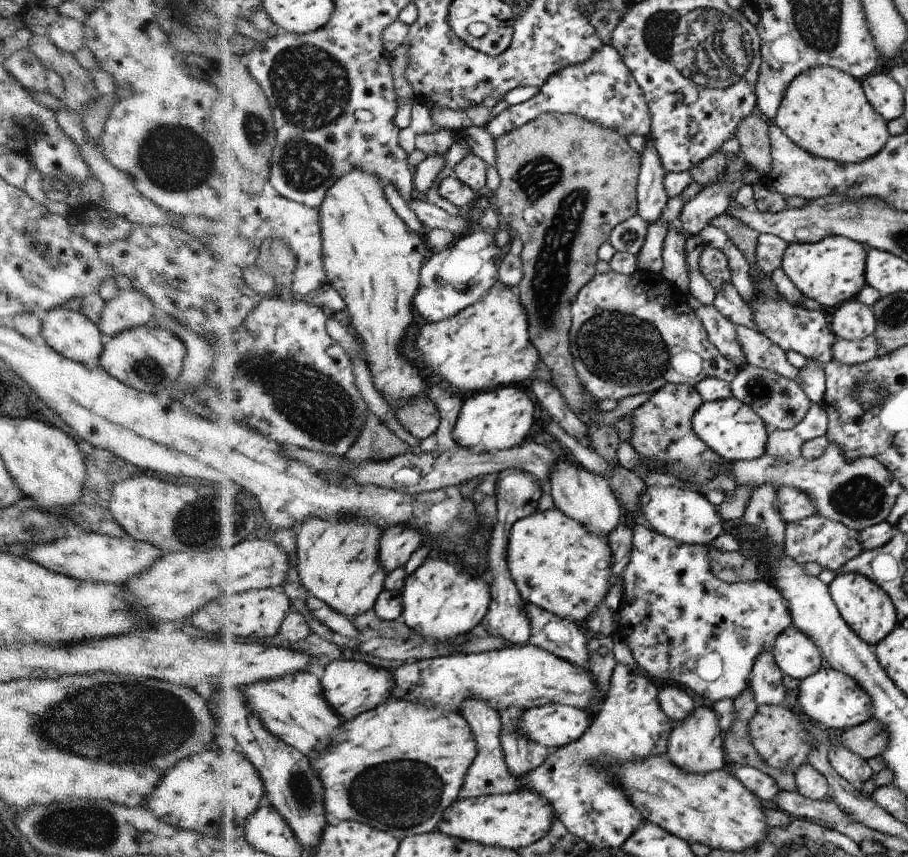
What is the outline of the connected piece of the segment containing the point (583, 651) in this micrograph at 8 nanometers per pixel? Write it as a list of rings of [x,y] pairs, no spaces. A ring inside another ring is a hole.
[[[525,602],[525,612],[529,618],[530,642],[533,645],[589,670],[586,636],[575,623],[532,603]]]

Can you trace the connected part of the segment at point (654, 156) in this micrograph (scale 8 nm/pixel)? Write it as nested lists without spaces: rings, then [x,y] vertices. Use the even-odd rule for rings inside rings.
[[[650,134],[645,140],[641,153],[641,182],[638,185],[637,214],[649,223],[655,223],[659,220],[670,198],[663,185],[665,168],[662,166],[662,161]]]

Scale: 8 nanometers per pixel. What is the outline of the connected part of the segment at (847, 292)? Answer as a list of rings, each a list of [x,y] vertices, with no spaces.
[[[830,235],[815,243],[794,243],[785,252],[781,269],[805,297],[816,300],[824,308],[836,308],[855,299],[868,284],[865,262],[868,249],[854,239],[842,235]]]

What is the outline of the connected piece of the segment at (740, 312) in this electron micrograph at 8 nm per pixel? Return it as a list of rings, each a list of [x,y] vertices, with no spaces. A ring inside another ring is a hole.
[[[733,284],[726,285],[725,288],[720,287],[716,292],[713,305],[723,315],[726,315],[735,325],[744,325],[757,330],[751,306],[743,301]]]

